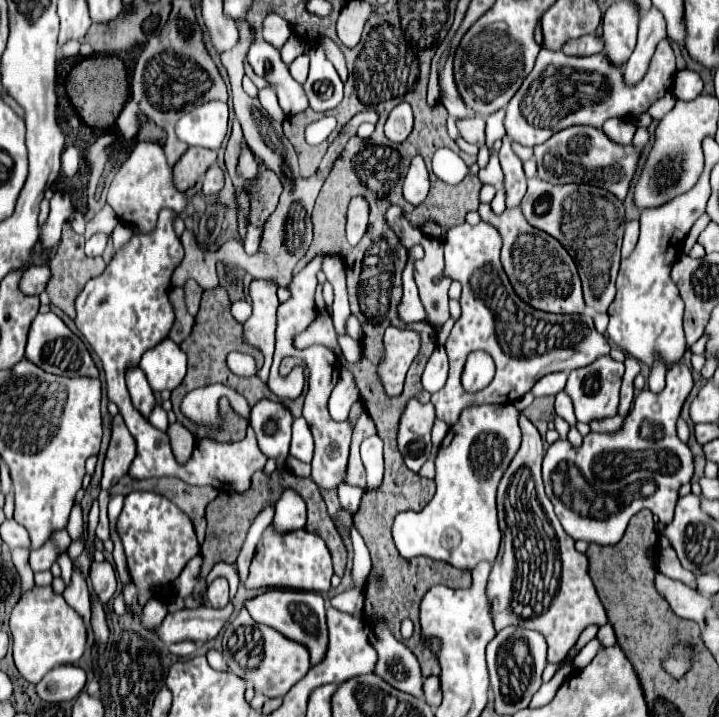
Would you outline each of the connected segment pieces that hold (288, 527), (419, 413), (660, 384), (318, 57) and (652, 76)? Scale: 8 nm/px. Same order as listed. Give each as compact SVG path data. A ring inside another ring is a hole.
M285 490L279 504L275 506L275 516L270 524L280 535L305 526L305 502L293 490Z
M411 400L399 424L399 450L409 470L419 472L431 454L431 428L435 422L435 406Z
M657 360L655 366L651 368L649 378L647 378L647 388L649 388L651 392L659 394L659 392L665 388L665 372L667 372L667 368Z
M311 44L307 54L311 56L311 70L303 88L309 96L309 106L315 112L333 110L343 100L343 82L333 64L325 58L321 44Z
M669 40L657 44L649 70L637 84L627 84L623 78L623 66L613 64L605 52L577 58L565 56L563 52L541 50L533 72L507 104L505 130L513 142L521 146L537 146L549 140L557 130L575 124L601 128L605 120L615 116L633 120L669 92L676 72L675 53Z

